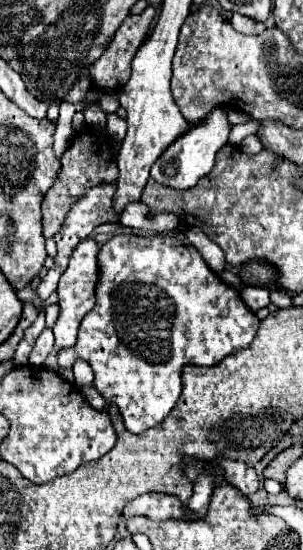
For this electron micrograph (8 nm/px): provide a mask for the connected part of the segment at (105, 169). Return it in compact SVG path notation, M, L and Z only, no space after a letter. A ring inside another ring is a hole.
M95 130L75 132L71 138L71 144L63 152L63 172L59 174L57 182L51 186L51 190L47 192L43 200L43 234L47 238L53 238L57 232L61 232L67 212L81 198L81 194L85 194L87 190L99 184L113 184L117 174L119 174L117 156L113 152L113 146L107 134L95 132Z

